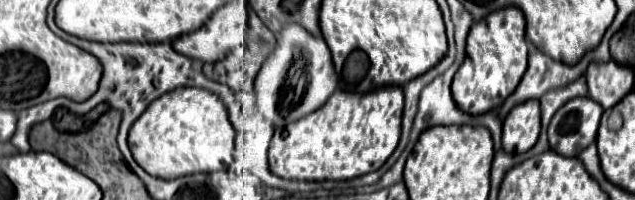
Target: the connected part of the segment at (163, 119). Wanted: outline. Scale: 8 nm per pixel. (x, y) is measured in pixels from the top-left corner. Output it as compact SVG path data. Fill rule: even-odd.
M175 88L153 100L129 130L129 150L135 162L165 180L197 172L225 170L235 160L237 130L221 100L203 88Z

